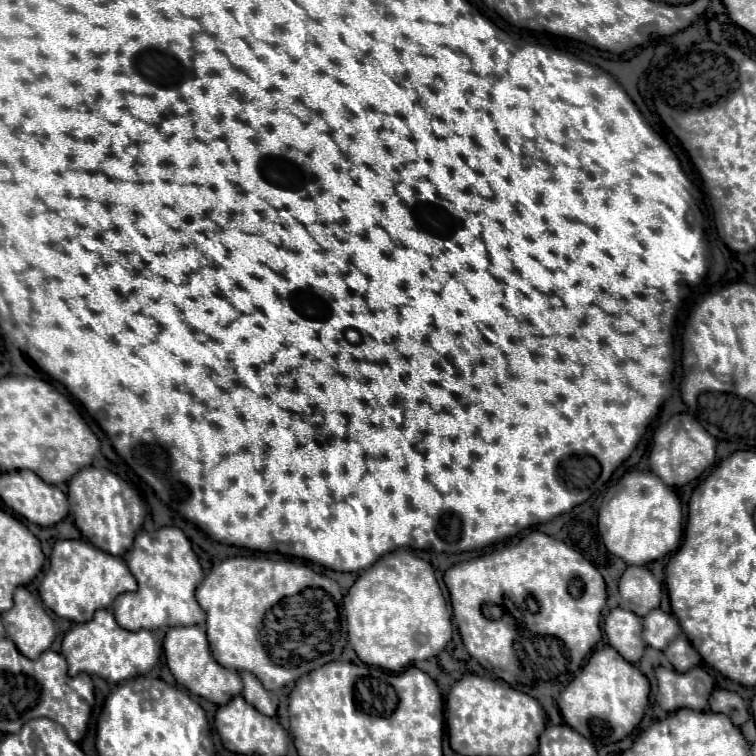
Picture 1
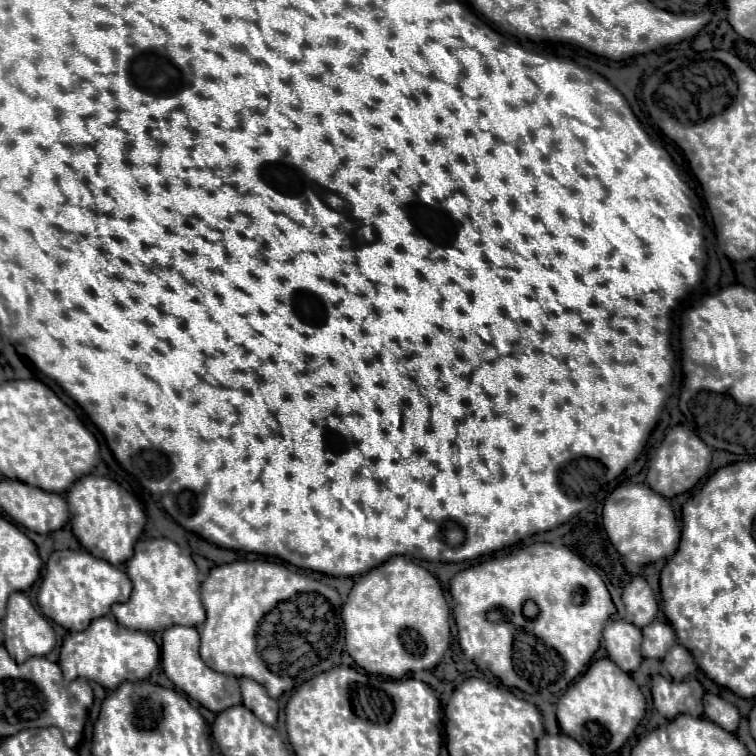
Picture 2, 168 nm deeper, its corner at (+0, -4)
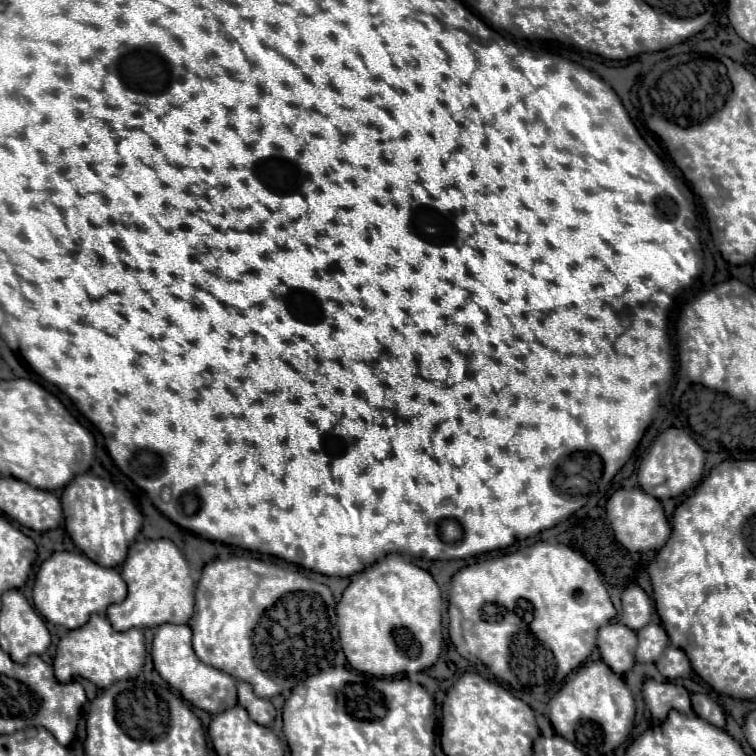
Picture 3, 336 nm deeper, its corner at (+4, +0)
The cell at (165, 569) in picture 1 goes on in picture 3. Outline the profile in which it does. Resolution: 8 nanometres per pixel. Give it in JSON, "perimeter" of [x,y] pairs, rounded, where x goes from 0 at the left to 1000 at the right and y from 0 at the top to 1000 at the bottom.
{"perimeter":[[[189,714],[171,725],[171,735],[157,751],[171,786],[160,799],[142,804],[142,817],[152,833],[202,831],[213,825],[247,825],[255,815],[258,770],[250,762],[250,746],[226,714]]]}

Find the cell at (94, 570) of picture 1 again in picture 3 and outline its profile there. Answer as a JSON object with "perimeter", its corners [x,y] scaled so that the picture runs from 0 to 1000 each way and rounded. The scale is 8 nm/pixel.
{"perimeter":[[[73,730],[54,746],[44,772],[44,799],[49,810],[60,820],[94,833],[110,828],[120,812],[139,812],[142,802],[163,796],[165,786],[168,775],[155,754],[136,751],[107,730]]]}

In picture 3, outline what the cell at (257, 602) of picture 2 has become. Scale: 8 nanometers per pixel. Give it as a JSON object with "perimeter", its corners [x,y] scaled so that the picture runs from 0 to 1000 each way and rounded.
{"perimeter":[[[303,738],[298,743],[274,746],[258,780],[258,812],[250,820],[250,831],[255,833],[255,860],[263,873],[313,899],[329,902],[343,923],[361,923],[374,913],[385,913],[406,894],[435,886],[448,857],[438,780],[393,754],[343,738]]]}

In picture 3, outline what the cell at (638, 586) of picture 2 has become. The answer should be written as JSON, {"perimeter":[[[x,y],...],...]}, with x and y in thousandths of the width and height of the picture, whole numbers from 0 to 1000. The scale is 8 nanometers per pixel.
{"perimeter":[[[832,775],[824,783],[821,796],[824,796],[821,823],[827,823],[827,828],[832,828],[835,833],[845,833],[853,825],[858,825],[861,810],[864,810],[864,799],[861,799],[861,791],[853,786],[851,778]]]}

